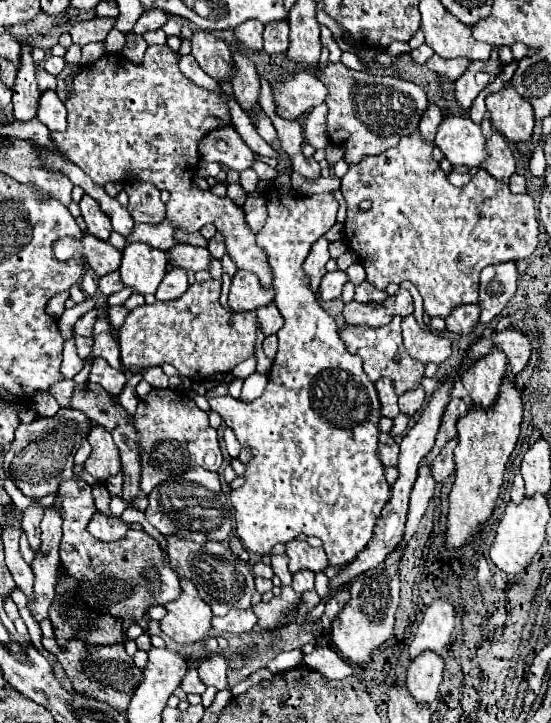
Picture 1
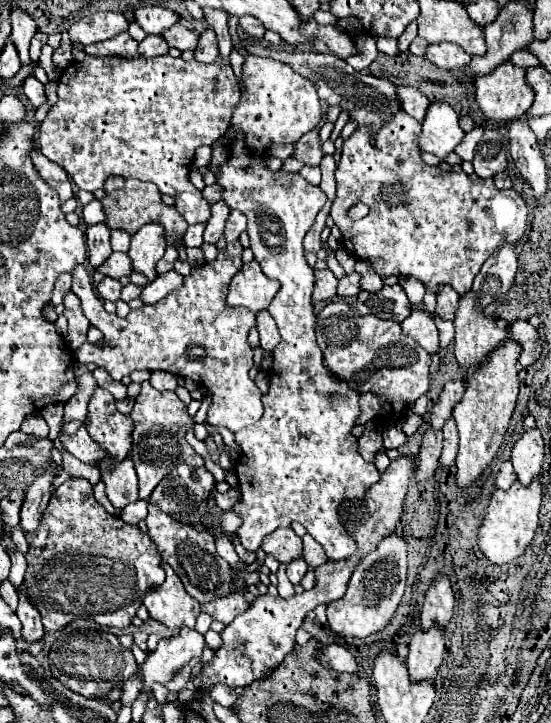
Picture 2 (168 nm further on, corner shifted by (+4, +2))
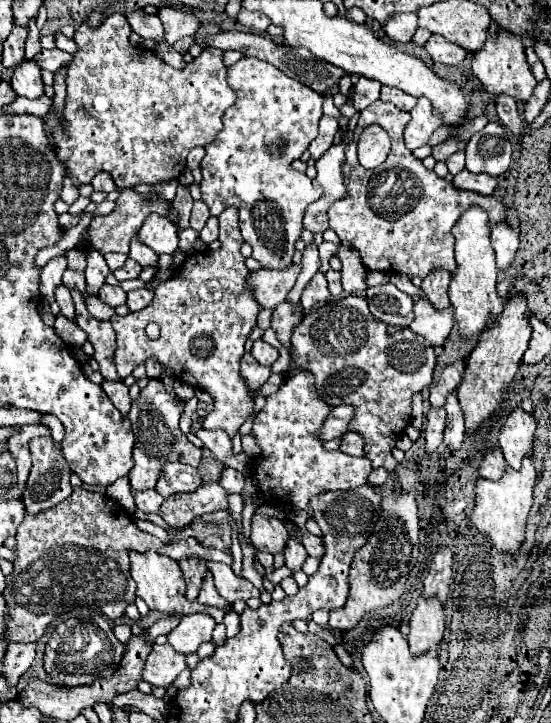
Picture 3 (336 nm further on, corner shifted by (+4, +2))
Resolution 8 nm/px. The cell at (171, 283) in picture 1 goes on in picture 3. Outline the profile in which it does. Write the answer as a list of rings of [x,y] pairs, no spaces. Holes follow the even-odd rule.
[[[142,287],[142,289],[130,291],[126,303],[128,303],[130,311],[140,311],[140,309],[144,309],[144,307],[152,301],[152,297],[154,297],[154,289],[146,289],[146,287]]]

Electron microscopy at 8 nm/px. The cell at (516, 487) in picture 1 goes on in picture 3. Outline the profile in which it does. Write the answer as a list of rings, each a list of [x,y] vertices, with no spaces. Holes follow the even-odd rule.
[[[494,449],[484,457],[484,461],[480,465],[480,475],[484,479],[496,481],[496,479],[500,479],[500,475],[504,475],[504,467],[506,467],[506,461],[502,457],[502,451]]]

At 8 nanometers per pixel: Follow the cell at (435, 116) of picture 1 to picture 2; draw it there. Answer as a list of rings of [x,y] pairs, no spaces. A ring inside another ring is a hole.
[[[396,87],[396,99],[400,99],[400,107],[408,115],[412,115],[418,121],[424,119],[424,111],[428,109],[430,101],[416,87]]]

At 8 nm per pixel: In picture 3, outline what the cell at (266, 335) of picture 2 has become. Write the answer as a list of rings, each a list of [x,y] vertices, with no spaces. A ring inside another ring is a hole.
[[[258,339],[258,341],[254,341],[254,345],[252,345],[252,355],[258,359],[258,363],[270,367],[270,365],[278,359],[278,349],[272,347],[270,343],[266,343],[264,339]]]

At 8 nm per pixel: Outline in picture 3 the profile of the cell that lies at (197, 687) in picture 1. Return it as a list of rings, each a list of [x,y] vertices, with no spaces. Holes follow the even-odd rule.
[[[168,643],[154,645],[152,653],[146,659],[144,681],[156,687],[170,687],[176,677],[186,669],[186,657],[178,655]]]

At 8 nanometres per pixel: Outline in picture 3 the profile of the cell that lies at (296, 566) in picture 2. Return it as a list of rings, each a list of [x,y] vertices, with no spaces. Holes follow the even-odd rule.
[[[290,535],[290,539],[288,539],[288,549],[284,549],[284,557],[286,557],[286,567],[288,567],[292,573],[296,573],[296,571],[302,569],[302,565],[304,565],[304,561],[306,561],[308,553],[306,553],[304,545],[302,545],[300,541],[296,541],[296,539],[292,539],[292,535]]]

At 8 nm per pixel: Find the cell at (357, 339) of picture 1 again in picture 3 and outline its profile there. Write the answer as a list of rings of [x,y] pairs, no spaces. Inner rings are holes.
[[[348,295],[336,301],[330,301],[316,311],[308,313],[292,335],[292,345],[296,349],[296,367],[308,369],[316,377],[316,389],[322,399],[330,405],[354,405],[356,415],[350,423],[350,431],[358,431],[364,437],[366,457],[372,461],[372,467],[386,467],[392,471],[396,459],[390,455],[390,449],[396,443],[398,433],[404,433],[412,417],[412,395],[420,393],[432,383],[436,355],[432,345],[420,335],[412,333],[408,327],[392,327],[380,323],[370,311],[368,303],[360,295]]]

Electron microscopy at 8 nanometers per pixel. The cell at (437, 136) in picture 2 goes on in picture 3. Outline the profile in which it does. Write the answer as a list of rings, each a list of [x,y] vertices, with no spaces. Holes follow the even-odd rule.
[[[418,99],[416,107],[410,111],[412,121],[406,125],[404,141],[410,151],[428,143],[432,133],[440,127],[440,115],[434,115],[432,103],[428,99]]]

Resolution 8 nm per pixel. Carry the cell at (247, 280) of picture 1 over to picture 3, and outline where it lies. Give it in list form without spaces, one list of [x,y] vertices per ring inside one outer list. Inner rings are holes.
[[[292,265],[282,271],[274,269],[258,269],[250,271],[248,275],[248,287],[254,293],[256,303],[262,309],[274,309],[280,301],[284,301],[290,293],[290,289],[296,283],[296,277],[300,273],[300,265]]]

